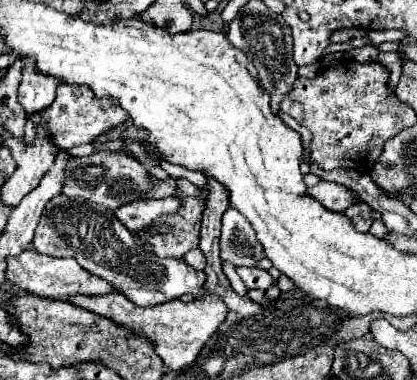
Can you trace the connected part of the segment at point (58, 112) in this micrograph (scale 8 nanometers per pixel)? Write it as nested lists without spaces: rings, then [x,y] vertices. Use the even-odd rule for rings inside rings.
[[[60,82],[60,90],[56,92],[56,102],[52,102],[48,110],[40,110],[40,114],[28,114],[28,118],[34,122],[34,126],[48,128],[48,136],[58,148],[66,150],[72,146],[90,144],[102,132],[126,122],[126,114],[118,102],[112,102],[112,98],[94,98],[92,90],[86,86],[68,86],[68,82]]]

